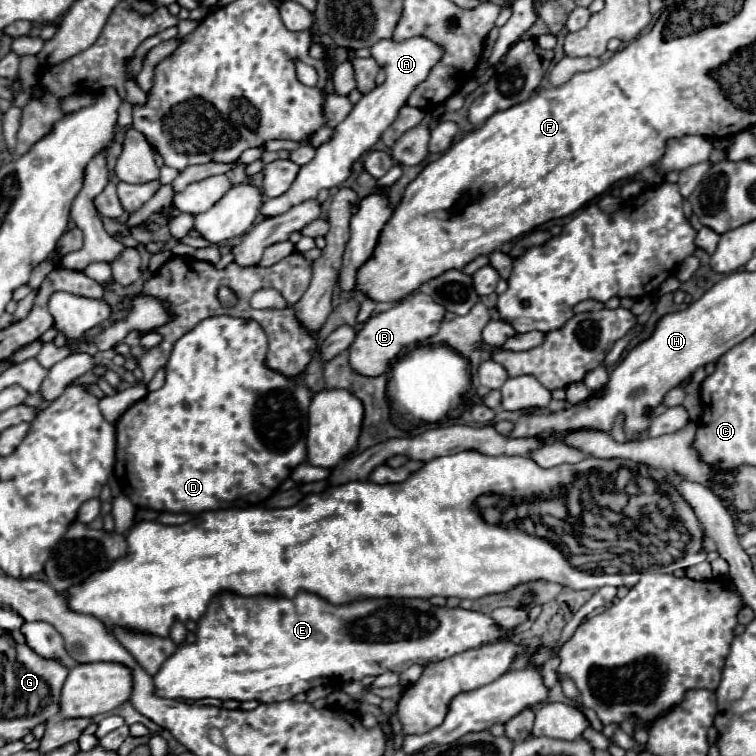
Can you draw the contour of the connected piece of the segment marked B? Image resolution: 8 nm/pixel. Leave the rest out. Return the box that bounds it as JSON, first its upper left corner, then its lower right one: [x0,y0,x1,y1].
[349,293,445,377]

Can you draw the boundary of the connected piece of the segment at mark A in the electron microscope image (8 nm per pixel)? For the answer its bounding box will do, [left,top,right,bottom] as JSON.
[261,37,443,217]

